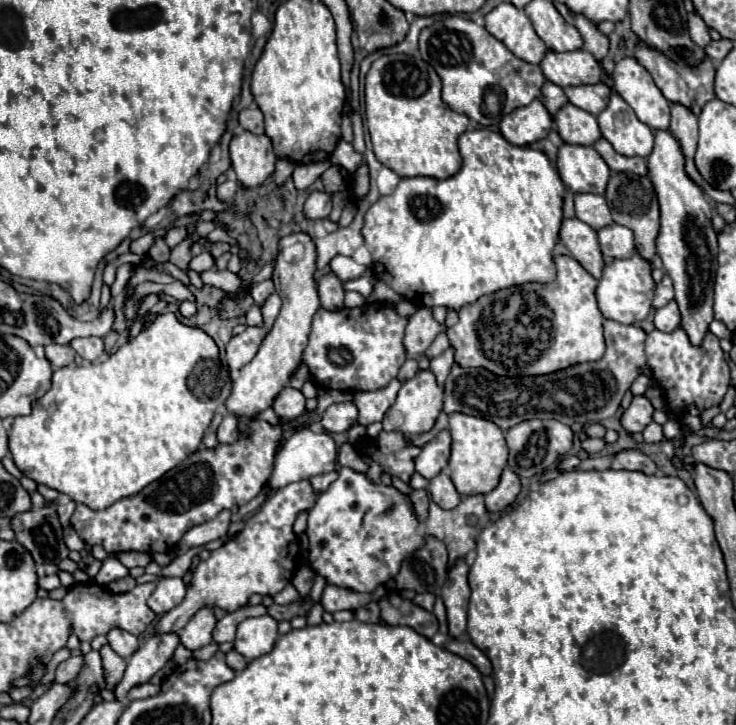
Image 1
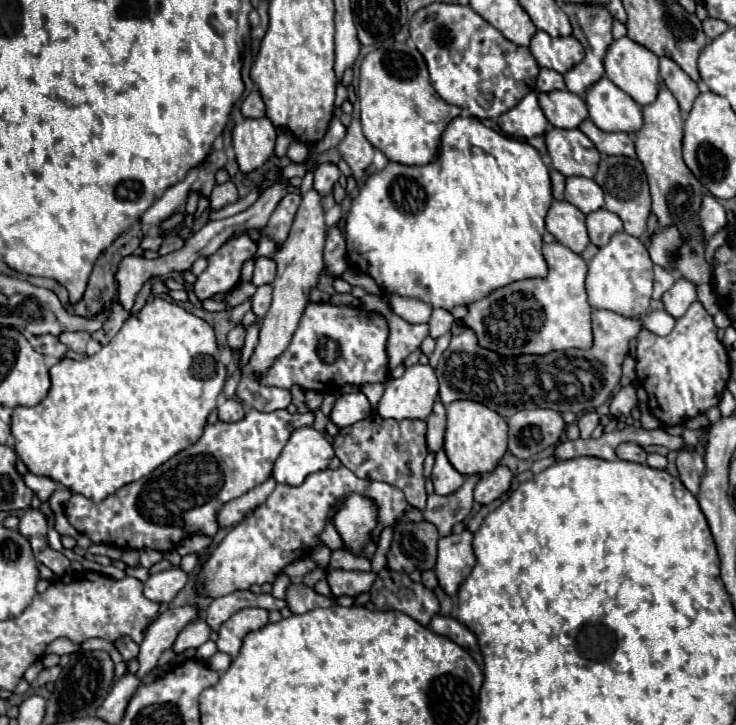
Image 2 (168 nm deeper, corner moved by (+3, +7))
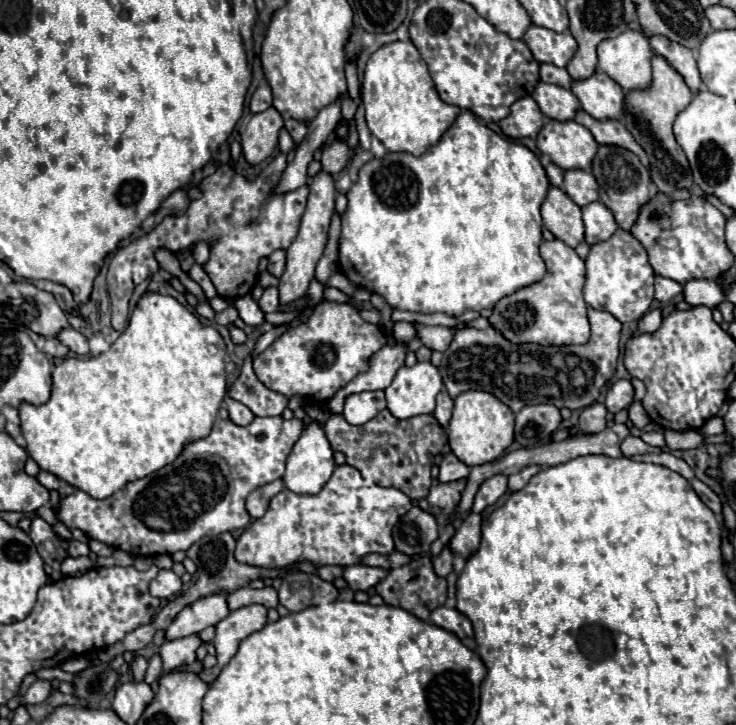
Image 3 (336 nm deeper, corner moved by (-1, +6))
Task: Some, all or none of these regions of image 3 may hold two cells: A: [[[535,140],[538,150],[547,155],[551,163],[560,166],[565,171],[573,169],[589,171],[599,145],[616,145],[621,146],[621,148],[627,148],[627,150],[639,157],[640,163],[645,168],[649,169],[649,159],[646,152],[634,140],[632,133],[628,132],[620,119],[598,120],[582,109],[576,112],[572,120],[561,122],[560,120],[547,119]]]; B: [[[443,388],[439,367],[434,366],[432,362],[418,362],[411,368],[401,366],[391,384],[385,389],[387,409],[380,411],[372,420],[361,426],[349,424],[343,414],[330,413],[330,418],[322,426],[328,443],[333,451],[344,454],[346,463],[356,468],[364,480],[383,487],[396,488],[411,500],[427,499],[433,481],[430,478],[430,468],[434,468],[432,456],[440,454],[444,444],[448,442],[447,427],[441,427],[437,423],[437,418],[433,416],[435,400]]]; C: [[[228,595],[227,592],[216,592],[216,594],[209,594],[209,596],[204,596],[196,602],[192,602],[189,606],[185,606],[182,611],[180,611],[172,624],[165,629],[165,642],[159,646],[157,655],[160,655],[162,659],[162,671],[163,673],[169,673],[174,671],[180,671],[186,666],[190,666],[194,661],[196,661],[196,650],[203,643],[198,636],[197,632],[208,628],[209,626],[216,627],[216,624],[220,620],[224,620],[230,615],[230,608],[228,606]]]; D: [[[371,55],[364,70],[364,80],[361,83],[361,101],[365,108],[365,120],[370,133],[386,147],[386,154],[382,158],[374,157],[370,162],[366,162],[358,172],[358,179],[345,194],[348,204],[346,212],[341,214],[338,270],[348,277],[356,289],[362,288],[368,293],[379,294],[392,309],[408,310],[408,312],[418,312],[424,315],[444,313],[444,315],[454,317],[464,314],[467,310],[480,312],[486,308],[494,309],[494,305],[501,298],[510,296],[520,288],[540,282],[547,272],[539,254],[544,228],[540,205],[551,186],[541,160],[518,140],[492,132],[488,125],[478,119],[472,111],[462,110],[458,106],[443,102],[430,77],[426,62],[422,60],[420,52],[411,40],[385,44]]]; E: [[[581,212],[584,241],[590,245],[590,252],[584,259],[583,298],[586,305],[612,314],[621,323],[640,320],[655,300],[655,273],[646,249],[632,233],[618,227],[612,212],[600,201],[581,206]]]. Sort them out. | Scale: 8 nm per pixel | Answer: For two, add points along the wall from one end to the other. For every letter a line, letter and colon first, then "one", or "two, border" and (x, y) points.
A: two, border (572, 119), (581, 123), (598, 145)
B: two, border (387, 408), (399, 419), (427, 413), (432, 414)
C: two, border (195, 635), (192, 633), (166, 640)
D: two, border (462, 110), (436, 142), (419, 155), (414, 155), (407, 151), (386, 151)
E: two, border (618, 227), (611, 236), (590, 246)

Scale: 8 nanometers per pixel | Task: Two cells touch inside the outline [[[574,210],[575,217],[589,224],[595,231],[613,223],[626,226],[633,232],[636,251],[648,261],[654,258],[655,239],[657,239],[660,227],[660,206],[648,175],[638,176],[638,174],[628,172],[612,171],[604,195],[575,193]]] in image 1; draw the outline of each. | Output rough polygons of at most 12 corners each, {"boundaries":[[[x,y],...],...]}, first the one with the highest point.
{"boundaries":[[[612,171],[604,197],[636,251],[656,254],[660,206],[650,177]],[[575,193],[575,217],[595,231],[614,223],[604,195]]]}

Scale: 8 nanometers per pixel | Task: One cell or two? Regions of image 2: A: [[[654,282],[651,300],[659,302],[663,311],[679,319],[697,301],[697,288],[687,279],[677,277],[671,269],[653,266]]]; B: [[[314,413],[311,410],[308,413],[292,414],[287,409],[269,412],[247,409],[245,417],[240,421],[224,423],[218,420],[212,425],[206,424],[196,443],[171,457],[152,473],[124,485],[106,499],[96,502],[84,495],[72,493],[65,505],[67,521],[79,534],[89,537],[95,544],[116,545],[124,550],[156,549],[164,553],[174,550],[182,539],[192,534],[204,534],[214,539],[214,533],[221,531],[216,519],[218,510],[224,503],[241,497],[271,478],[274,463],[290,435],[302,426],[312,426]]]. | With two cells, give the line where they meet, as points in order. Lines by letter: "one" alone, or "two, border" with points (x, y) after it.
A: two, border (677, 277), (671, 287), (660, 298), (659, 302)
B: one

